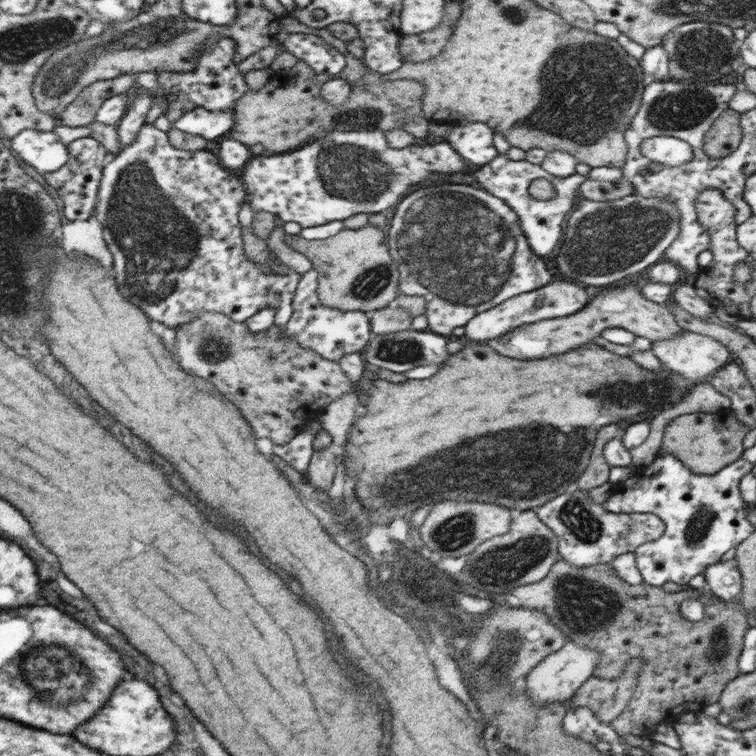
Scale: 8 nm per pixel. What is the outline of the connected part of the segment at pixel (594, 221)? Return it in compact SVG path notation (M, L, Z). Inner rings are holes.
M578 195L578 200L568 218L564 242L559 244L556 264L566 280L582 281L585 286L606 286L630 274L647 270L663 260L664 250L680 234L680 211L672 199L628 195L623 199L594 201Z

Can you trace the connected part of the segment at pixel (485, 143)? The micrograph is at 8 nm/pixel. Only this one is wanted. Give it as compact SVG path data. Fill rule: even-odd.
M472 123L456 127L456 132L452 130L452 134L444 140L448 140L464 160L482 166L498 156L498 150L492 144L492 136L494 134L490 126Z

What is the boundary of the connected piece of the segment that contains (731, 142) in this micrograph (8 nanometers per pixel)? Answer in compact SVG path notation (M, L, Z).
M728 109L727 113L721 114L710 126L710 130L706 132L704 151L710 157L724 157L736 150L742 134L741 124L736 118L736 113L732 109Z

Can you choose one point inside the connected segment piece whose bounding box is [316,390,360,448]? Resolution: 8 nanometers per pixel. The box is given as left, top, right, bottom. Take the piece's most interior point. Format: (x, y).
(337, 419)

